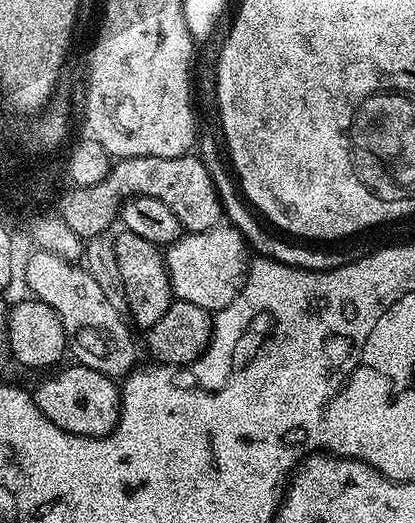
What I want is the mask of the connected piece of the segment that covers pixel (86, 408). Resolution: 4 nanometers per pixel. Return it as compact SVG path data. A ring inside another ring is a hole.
M71 365L65 371L49 377L34 390L34 398L38 409L54 425L70 435L86 435L89 437L107 437L116 429L120 421L121 388L108 376L98 373L89 367Z

